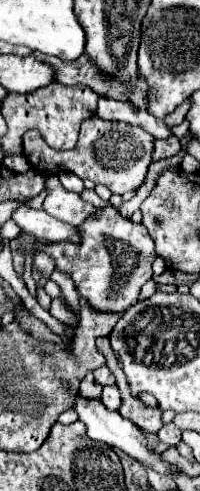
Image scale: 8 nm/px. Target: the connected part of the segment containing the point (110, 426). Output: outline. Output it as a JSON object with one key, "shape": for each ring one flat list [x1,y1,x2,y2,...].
{"shape":[[76,393,72,409,78,413,78,419,86,425,86,433,88,433,90,439,100,441,100,443,108,443,108,445,112,445,114,449,122,449,124,453,128,453,128,455,134,457,136,461,140,461,140,463,144,463,144,465,156,469,158,473,174,473,174,467,172,467,172,465,164,463,164,461,160,459,160,455,152,453,152,451,146,447,146,439,144,439,142,431,140,431,130,419,122,417,118,411,110,411,110,409,106,409,106,407,102,405,102,401,82,397,80,393]]}

